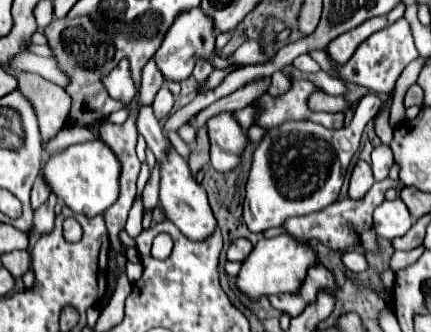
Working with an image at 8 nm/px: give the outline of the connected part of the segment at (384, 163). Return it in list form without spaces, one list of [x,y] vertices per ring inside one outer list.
[[[380,144],[378,148],[374,148],[374,152],[372,152],[372,170],[374,170],[374,178],[376,178],[376,180],[388,178],[388,172],[390,172],[392,166],[394,166],[394,156],[392,156],[390,146]]]

